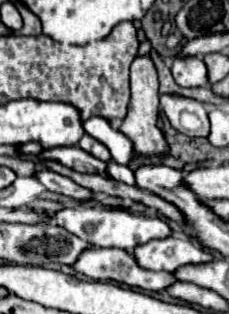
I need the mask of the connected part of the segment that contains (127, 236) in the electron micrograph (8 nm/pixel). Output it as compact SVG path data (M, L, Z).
M68 207L50 215L50 219L64 227L66 231L74 233L76 237L84 239L94 247L120 247L132 251L136 245L148 243L150 239L164 239L170 235L170 227L162 219L150 219L144 215L134 215L122 209L102 209L102 207Z

